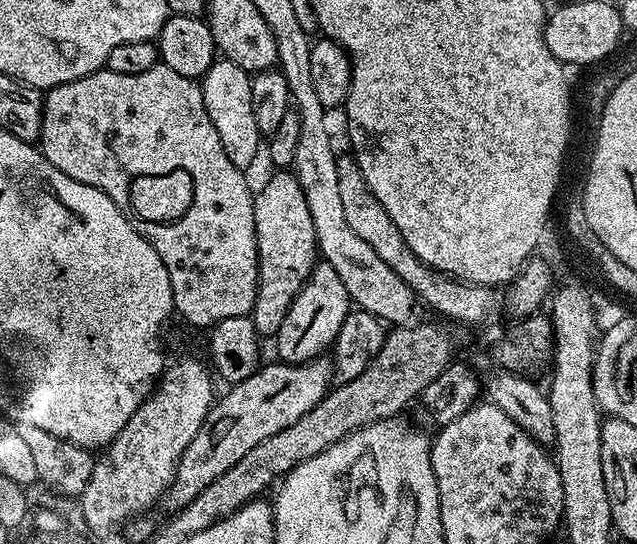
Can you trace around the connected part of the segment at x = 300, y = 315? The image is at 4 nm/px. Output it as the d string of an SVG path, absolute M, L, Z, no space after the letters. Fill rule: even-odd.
M324 260L318 261L305 286L295 296L283 324L277 329L276 357L280 361L296 364L312 362L314 358L324 355L339 336L339 328L343 328L343 320L350 309L349 293L347 288L343 288L343 280L339 280L339 272L335 272L335 268Z

